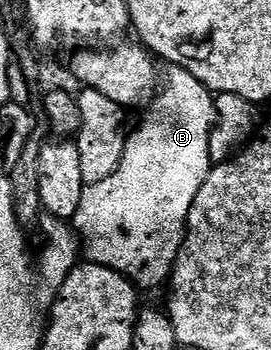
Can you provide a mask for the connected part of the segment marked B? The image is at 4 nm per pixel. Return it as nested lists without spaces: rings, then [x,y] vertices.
[[[180,67],[168,68],[169,75],[167,77],[167,85],[158,90],[158,93],[152,98],[148,104],[149,109],[145,115],[140,119],[137,127],[130,130],[128,134],[125,153],[123,154],[121,165],[115,170],[112,177],[107,177],[103,181],[88,183],[84,186],[81,195],[80,208],[75,214],[73,225],[77,227],[78,231],[83,237],[83,245],[85,247],[84,255],[88,262],[105,265],[114,271],[120,272],[126,276],[138,288],[149,289],[155,287],[163,282],[163,284],[170,278],[170,273],[175,265],[176,257],[179,255],[180,247],[186,239],[187,221],[189,209],[192,208],[193,201],[196,200],[197,193],[200,192],[208,173],[213,164],[209,157],[209,137],[211,136],[212,127],[216,121],[215,98],[214,94],[208,90],[203,83],[197,81],[195,77],[187,70]]]

